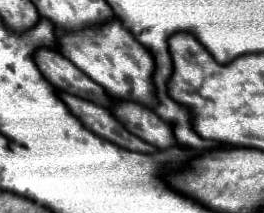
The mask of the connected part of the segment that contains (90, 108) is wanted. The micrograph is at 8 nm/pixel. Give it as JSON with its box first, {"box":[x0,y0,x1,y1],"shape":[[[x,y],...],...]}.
{"box":[56,91,156,153],"shape":[[[56,91],[58,97],[66,103],[66,107],[70,109],[70,113],[74,117],[78,117],[92,133],[124,147],[130,151],[138,151],[138,153],[154,153],[156,147],[144,143],[142,139],[134,137],[132,133],[128,133],[124,129],[122,123],[118,123],[110,111],[106,107],[96,107],[96,103],[88,103],[86,99],[76,99],[74,95],[64,95],[62,91]]]}

